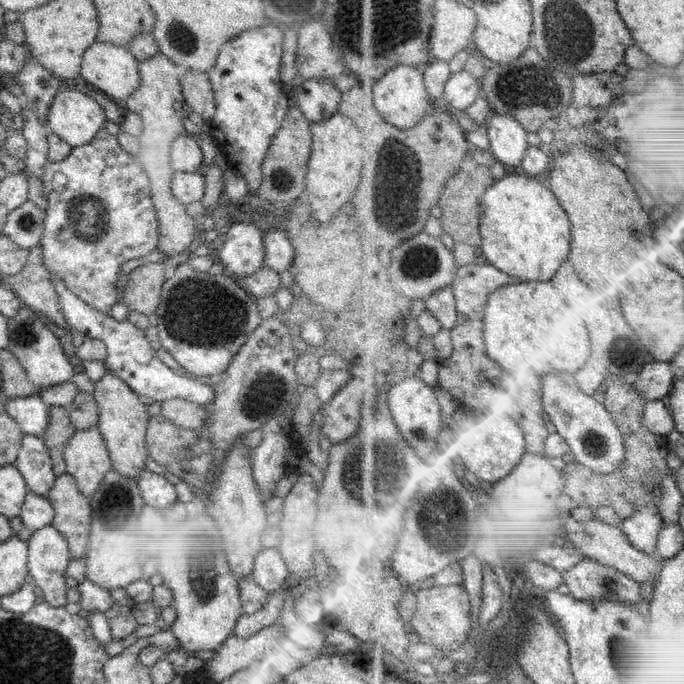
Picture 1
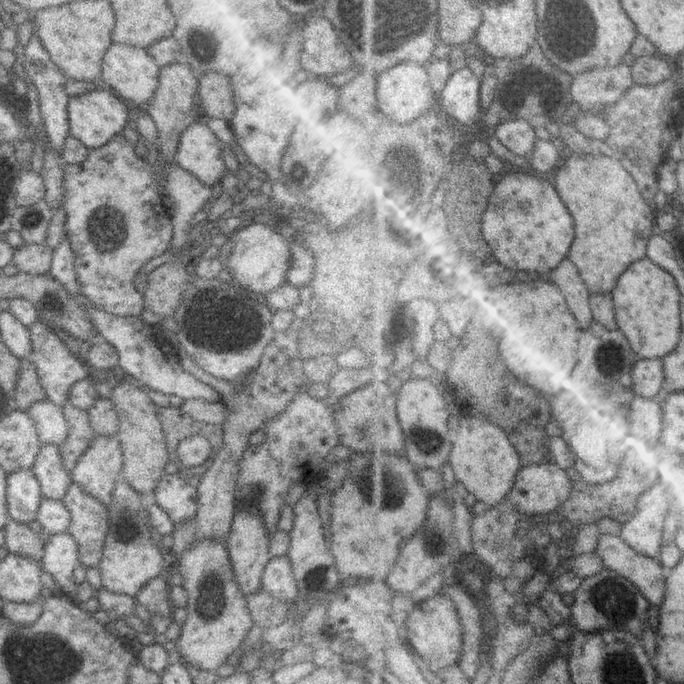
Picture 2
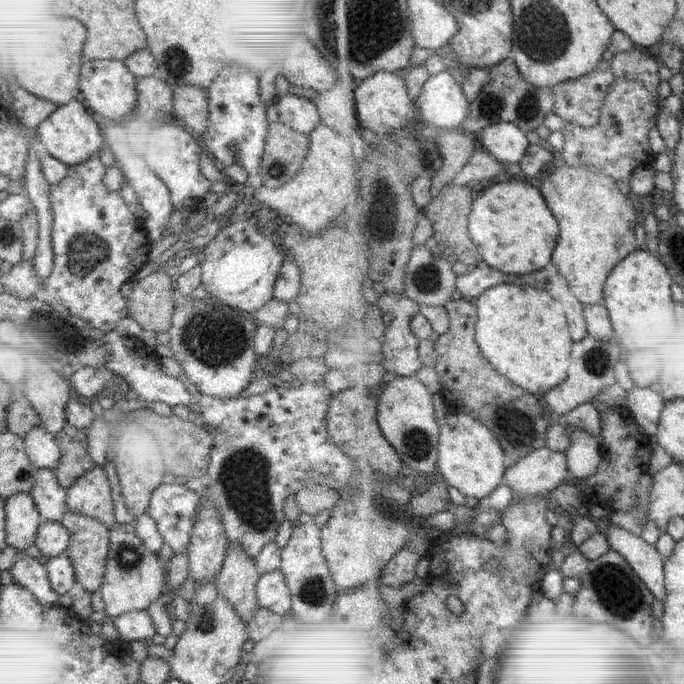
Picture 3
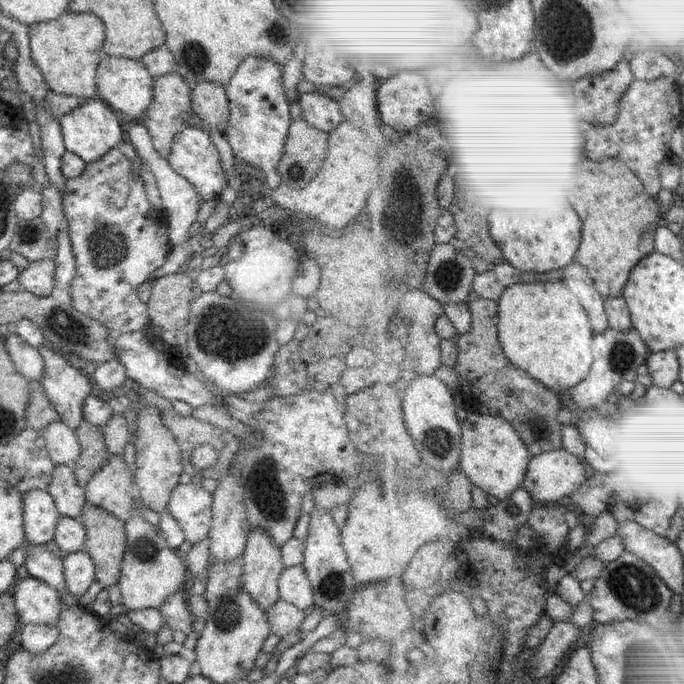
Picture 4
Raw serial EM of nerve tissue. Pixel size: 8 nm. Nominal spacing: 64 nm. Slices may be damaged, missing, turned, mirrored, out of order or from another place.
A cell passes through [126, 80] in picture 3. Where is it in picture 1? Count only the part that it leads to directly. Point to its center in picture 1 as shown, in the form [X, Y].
[112, 69]

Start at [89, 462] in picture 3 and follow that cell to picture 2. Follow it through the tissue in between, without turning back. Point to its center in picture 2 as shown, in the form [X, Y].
[80, 434]

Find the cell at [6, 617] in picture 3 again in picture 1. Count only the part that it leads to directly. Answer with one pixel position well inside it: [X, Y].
[3, 570]

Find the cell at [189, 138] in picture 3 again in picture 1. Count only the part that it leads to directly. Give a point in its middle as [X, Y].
[186, 154]

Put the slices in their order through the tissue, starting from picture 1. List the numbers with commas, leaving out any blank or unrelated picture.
1, 2, 4, 3

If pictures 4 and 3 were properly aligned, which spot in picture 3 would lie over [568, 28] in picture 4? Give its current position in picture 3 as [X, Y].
[546, 28]

